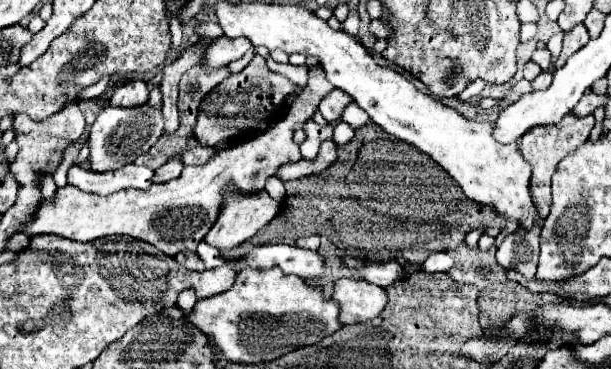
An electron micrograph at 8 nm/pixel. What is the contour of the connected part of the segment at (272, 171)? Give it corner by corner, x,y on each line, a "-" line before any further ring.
316,64
310,68
310,78
306,88
298,92
286,116
270,126
260,136
242,142
234,148
218,150
208,164
204,166
184,166
180,178
152,184
146,190
118,190
110,196
96,196
82,192
74,186
58,188
54,202
42,202
34,220
24,228
28,236
36,234
56,234
78,242
90,242
104,236
126,234
138,240
146,240
162,250
166,256
176,256
178,252
190,254
196,252
196,246
202,242
206,232
214,226
220,206
224,202
226,188
234,186
244,194
258,194
264,190
264,184
270,176
278,174
278,168
290,162
298,162
300,148
294,142
294,132
304,126
306,120
314,116
320,100
330,94
334,86
326,80
322,66

